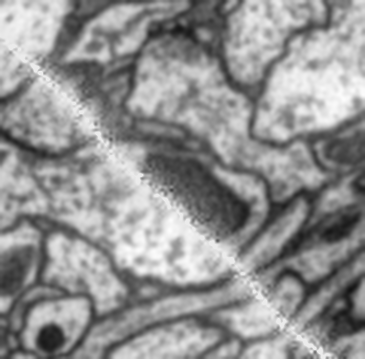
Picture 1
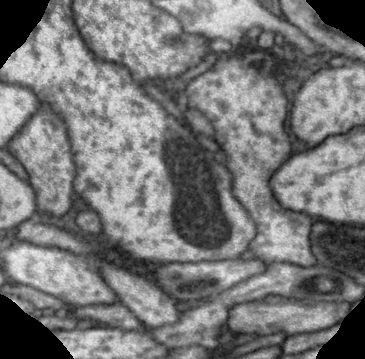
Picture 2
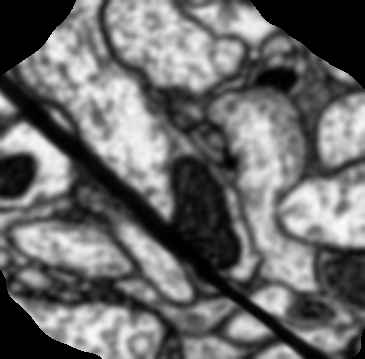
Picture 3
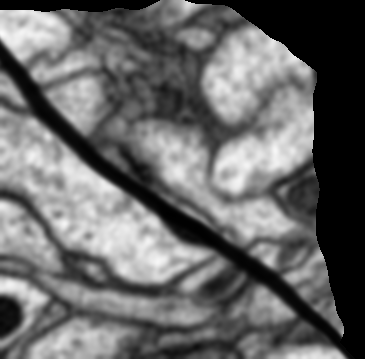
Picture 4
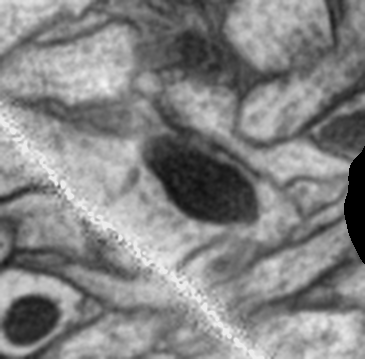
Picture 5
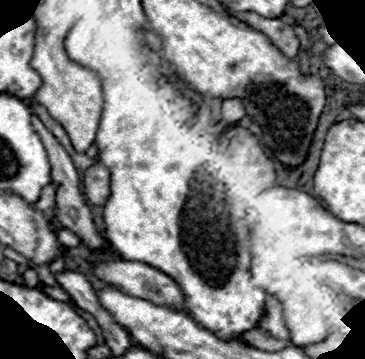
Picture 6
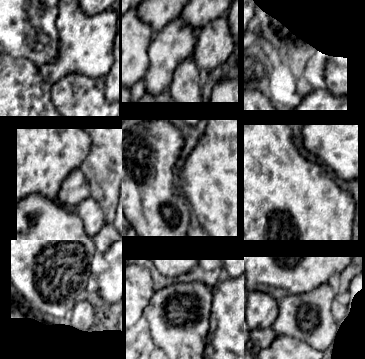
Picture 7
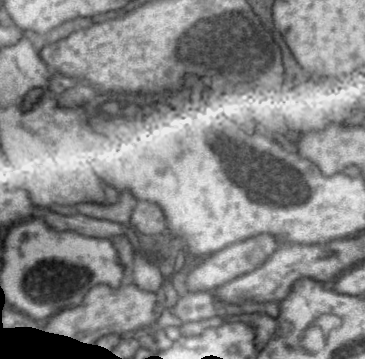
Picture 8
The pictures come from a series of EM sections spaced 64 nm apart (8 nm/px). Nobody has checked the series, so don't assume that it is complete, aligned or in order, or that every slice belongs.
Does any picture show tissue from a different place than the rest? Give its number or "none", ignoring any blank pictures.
7

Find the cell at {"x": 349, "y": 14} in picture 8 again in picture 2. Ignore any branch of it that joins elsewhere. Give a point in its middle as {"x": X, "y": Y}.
{"x": 333, "y": 101}

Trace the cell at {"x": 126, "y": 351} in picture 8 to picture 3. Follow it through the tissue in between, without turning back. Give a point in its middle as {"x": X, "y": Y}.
{"x": 34, "y": 279}

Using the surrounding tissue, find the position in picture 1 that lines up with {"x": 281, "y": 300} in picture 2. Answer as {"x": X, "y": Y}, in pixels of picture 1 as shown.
{"x": 335, "y": 227}

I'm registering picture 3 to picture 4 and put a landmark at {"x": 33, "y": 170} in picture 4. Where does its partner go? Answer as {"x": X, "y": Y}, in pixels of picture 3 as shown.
{"x": 95, "y": 108}

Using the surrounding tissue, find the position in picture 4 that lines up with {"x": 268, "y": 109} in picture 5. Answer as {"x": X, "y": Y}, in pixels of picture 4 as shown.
{"x": 238, "y": 167}

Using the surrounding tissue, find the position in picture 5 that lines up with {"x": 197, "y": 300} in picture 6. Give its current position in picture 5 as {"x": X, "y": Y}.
{"x": 254, "y": 240}

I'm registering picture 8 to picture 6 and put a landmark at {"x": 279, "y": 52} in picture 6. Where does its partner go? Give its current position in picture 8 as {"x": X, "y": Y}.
{"x": 176, "y": 1}

